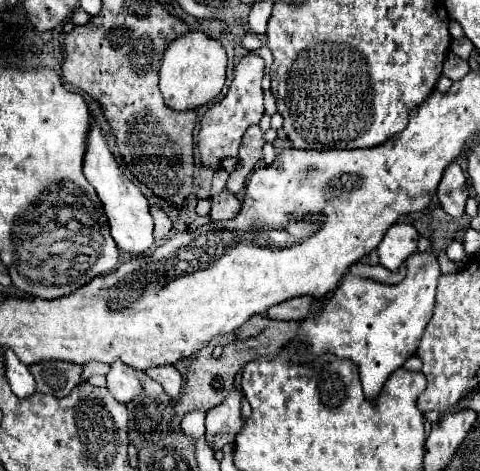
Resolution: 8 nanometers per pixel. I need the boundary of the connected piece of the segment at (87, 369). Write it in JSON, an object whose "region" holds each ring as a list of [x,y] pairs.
{"region":[[[90,362],[90,364],[86,364],[86,366],[84,366],[82,378],[84,378],[84,380],[88,380],[88,378],[90,378],[90,376],[94,376],[94,374],[108,374],[108,370],[110,370],[110,364]]]}

